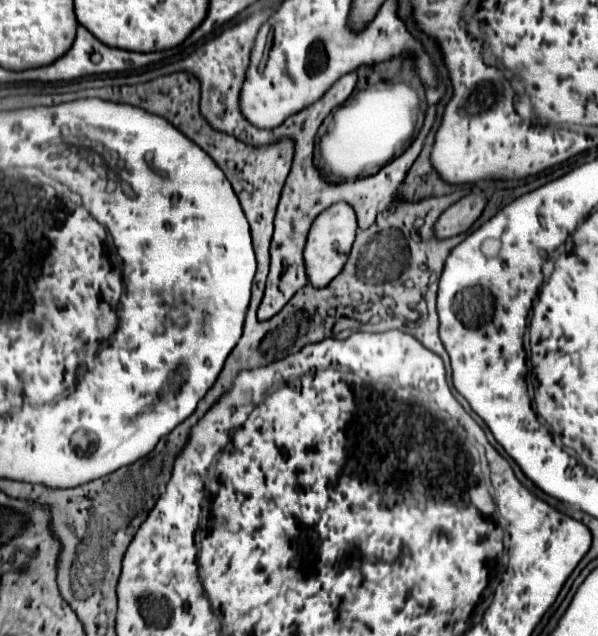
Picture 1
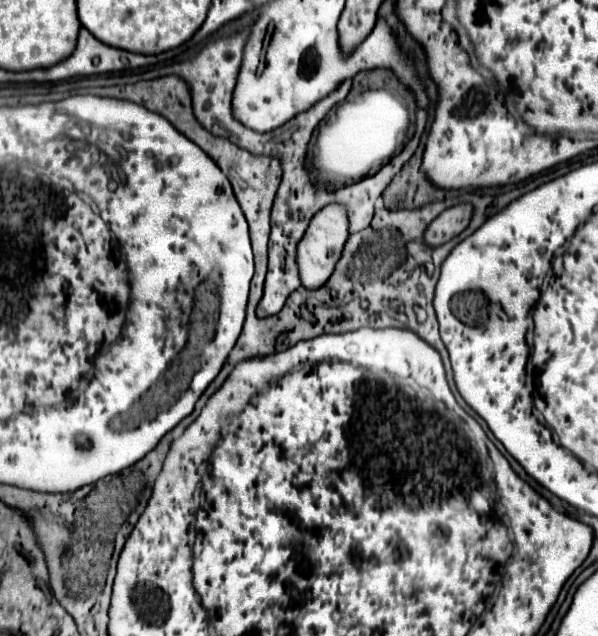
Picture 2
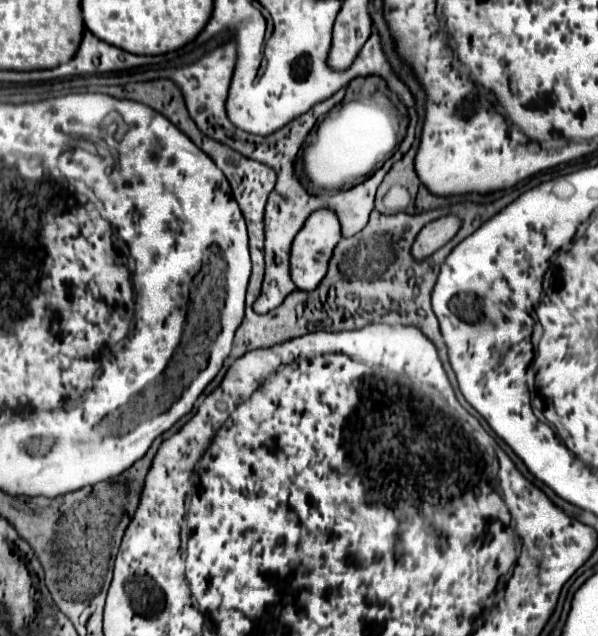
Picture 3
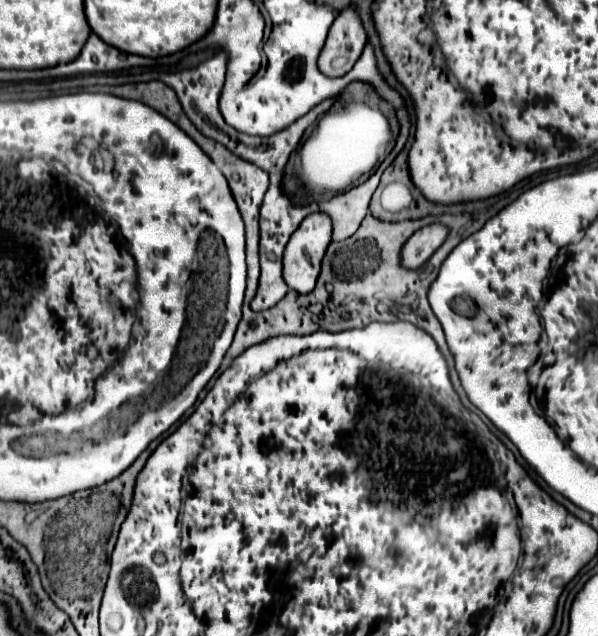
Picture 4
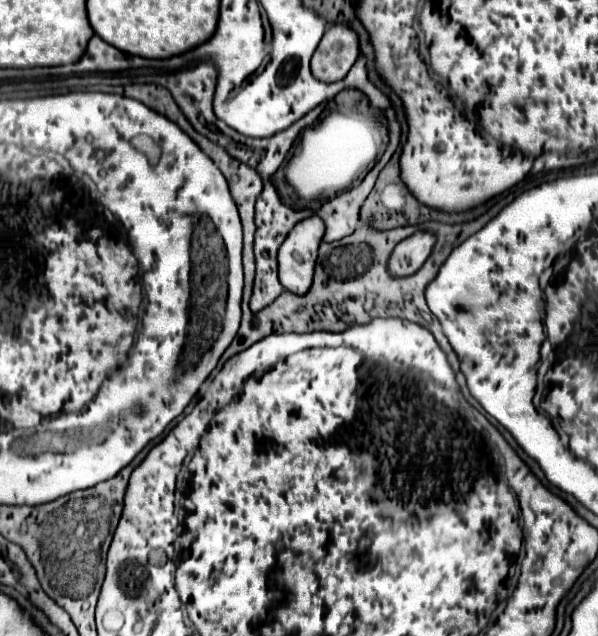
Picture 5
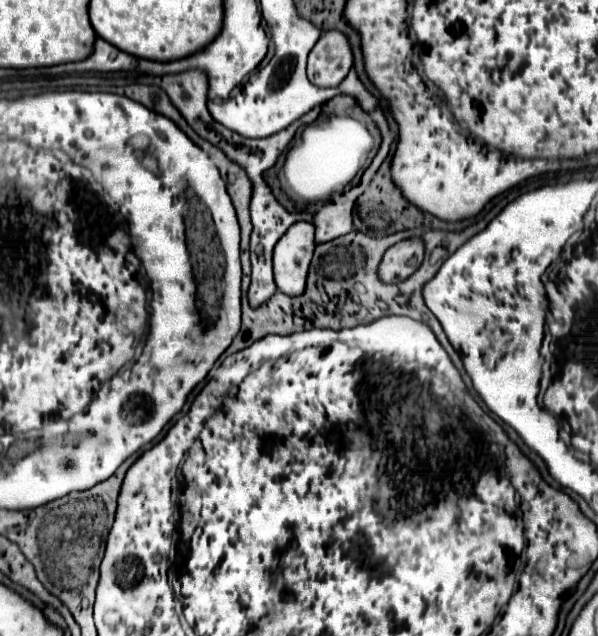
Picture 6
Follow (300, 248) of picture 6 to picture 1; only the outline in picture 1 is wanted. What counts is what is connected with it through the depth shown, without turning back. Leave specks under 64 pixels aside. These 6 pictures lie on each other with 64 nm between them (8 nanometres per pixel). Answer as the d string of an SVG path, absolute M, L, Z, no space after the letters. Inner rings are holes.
M338 202L320 212L320 216L316 216L304 246L304 266L308 272L308 284L312 284L314 288L324 288L330 284L330 280L344 268L356 232L356 214L346 202Z

